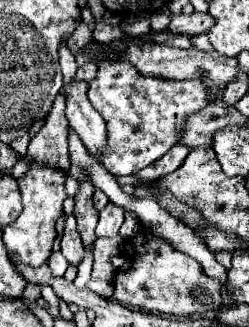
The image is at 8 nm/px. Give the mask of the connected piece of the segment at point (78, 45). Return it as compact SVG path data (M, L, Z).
M81 23L81 27L77 27L75 33L69 37L69 43L71 43L71 45L69 45L67 49L73 51L73 55L75 55L75 53L79 53L79 49L83 49L91 39L93 39L91 29L89 29L85 23Z

